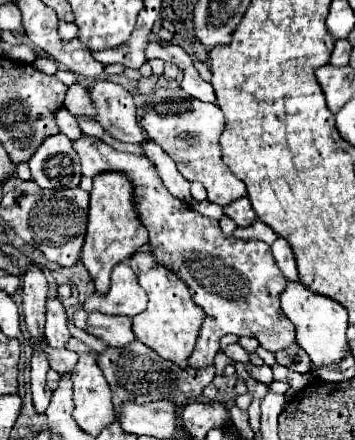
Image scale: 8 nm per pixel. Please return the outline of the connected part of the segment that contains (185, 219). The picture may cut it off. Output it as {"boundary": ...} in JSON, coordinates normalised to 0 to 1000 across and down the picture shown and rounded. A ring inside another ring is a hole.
{"boundary":[[[231,307],[208,320],[208,339],[225,352],[231,398],[270,402],[282,393],[332,389],[366,407],[389,498],[423,534],[417,570],[428,570],[434,589],[456,607],[490,616],[530,648],[541,684],[575,702],[580,725],[563,743],[552,793],[530,816],[530,830],[592,830],[614,802],[620,770],[637,757],[721,766],[732,784],[766,802],[806,793],[834,775],[828,739],[794,716],[789,702],[789,670],[806,657],[806,634],[794,634],[794,620],[772,607],[772,584],[761,580],[755,552],[631,534],[614,502],[563,489],[518,457],[485,448],[406,352],[338,348],[254,307]]]}

